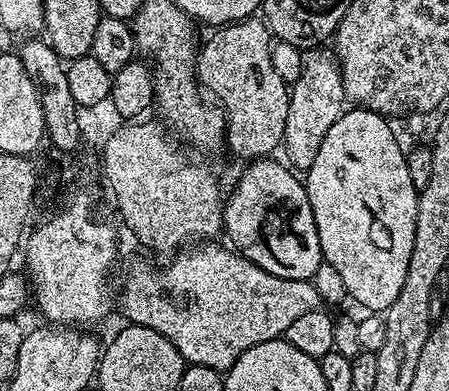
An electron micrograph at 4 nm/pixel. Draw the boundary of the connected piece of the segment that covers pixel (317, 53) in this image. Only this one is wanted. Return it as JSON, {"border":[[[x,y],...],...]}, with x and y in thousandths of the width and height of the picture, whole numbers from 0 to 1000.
{"border":[[[699,123],[677,143],[677,171],[661,210],[646,225],[639,312],[628,355],[641,419],[661,437],[682,440],[702,412],[704,394],[728,338],[768,279],[771,248],[764,228],[759,169],[748,138],[724,130],[726,123]]]}

